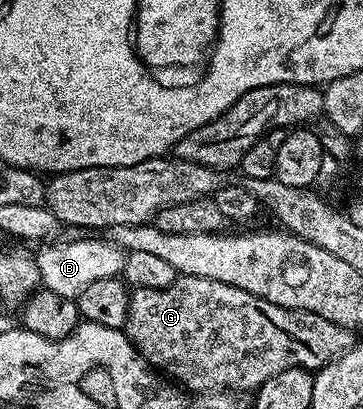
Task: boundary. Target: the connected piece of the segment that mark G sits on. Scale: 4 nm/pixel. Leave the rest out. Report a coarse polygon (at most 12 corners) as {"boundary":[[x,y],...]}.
{"boundary":[[183,275],[136,288],[127,334],[186,392],[316,373],[347,332]]}

